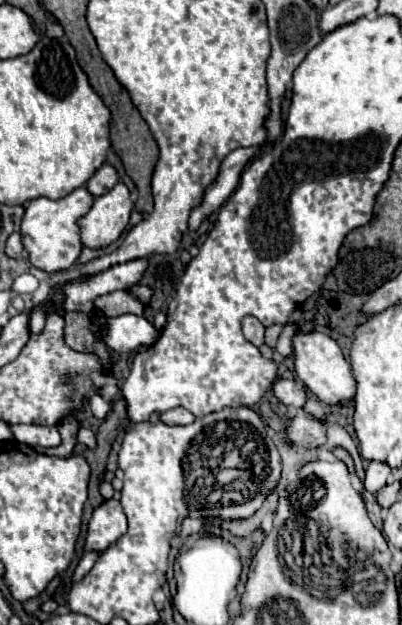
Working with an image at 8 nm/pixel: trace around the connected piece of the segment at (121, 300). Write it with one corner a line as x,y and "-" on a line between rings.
116,290
110,294
98,296
94,300
94,306
100,308
108,318
122,316
122,314
136,314
136,316
144,314
144,306
136,298
132,298
126,290

